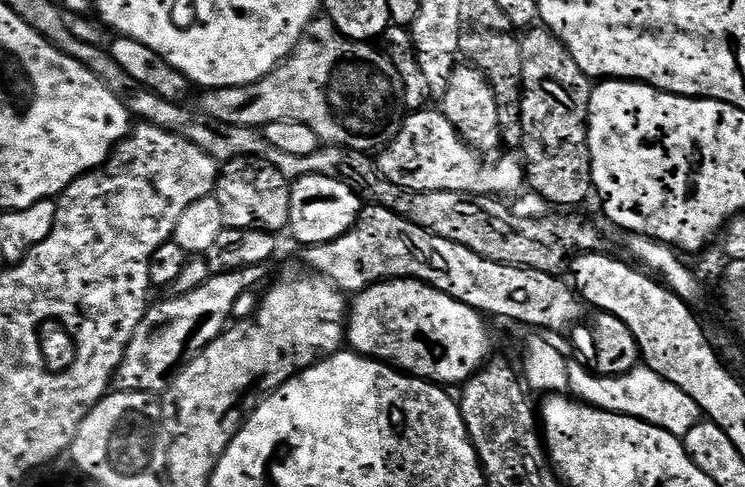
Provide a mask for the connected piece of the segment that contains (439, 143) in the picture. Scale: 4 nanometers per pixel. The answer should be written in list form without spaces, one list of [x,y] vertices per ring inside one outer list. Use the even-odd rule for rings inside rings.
[[[436,110],[405,115],[399,134],[379,153],[378,167],[383,176],[394,182],[394,186],[402,186],[407,192],[454,190],[468,192],[472,196],[508,198],[511,192],[519,193],[519,188],[525,187],[526,168],[519,155],[504,155],[508,156],[493,164],[483,164],[481,153],[475,152],[460,137],[443,111]]]

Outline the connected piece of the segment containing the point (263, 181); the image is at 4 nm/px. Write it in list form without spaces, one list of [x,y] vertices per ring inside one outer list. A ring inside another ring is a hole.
[[[246,156],[243,160],[229,160],[219,169],[214,193],[218,206],[222,206],[222,218],[226,228],[238,230],[262,230],[273,234],[283,233],[290,218],[290,194],[292,184],[287,176],[270,162]]]

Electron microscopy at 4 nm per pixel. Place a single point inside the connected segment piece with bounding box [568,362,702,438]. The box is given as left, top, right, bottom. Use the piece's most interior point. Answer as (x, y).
(639, 393)

